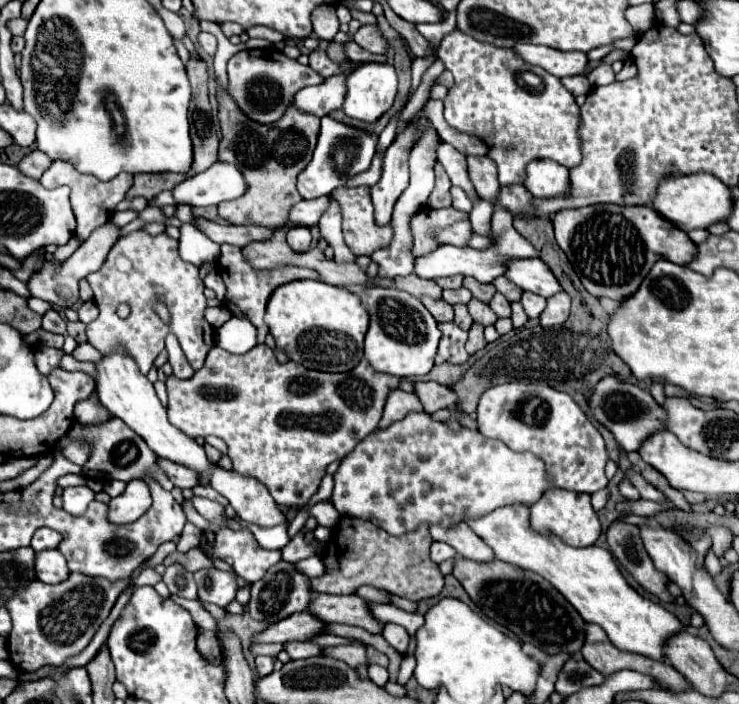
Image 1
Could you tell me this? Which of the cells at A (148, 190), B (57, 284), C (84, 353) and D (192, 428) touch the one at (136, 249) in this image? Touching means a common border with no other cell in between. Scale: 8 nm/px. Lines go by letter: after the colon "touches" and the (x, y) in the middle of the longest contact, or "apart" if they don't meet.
A: apart
B: touches (103, 259)
C: touches (95, 348)
D: touches (206, 357)

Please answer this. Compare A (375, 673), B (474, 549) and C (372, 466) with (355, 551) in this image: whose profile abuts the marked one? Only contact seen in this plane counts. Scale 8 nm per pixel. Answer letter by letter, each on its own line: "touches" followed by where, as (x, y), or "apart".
A: apart
B: touches (430, 534)
C: touches (382, 528)

